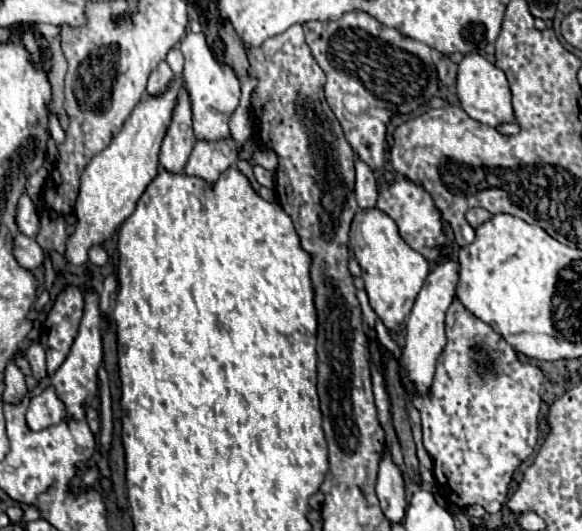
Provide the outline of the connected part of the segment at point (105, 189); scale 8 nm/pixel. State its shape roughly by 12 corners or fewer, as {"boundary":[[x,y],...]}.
{"boundary":[[175,77],[81,175],[65,259],[109,239],[157,175]]}

